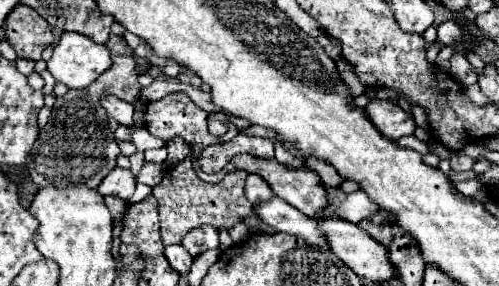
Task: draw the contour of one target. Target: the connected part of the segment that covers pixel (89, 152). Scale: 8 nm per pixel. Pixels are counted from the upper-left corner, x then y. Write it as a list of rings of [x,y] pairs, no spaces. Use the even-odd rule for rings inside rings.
[[[111,34],[107,40],[107,48],[113,54],[113,66],[85,90],[67,90],[67,94],[57,98],[51,120],[41,128],[37,142],[29,152],[27,170],[39,188],[79,184],[97,188],[101,180],[117,166],[117,156],[121,152],[107,126],[107,114],[101,106],[101,96],[113,94],[134,105],[139,100],[141,86],[137,82],[133,50],[127,46],[125,38]]]

